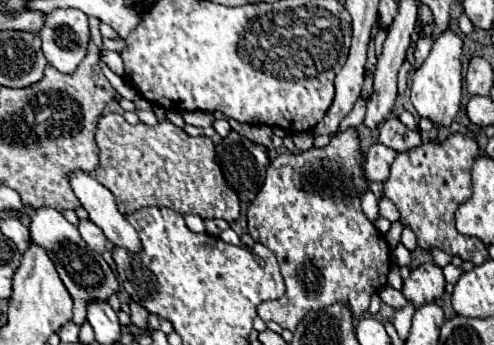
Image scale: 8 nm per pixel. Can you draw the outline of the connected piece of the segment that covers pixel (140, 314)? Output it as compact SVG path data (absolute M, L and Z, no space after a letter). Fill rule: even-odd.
M131 303L131 323L133 323L133 325L145 327L145 325L147 325L147 317L149 317L149 313L147 313L141 305Z

